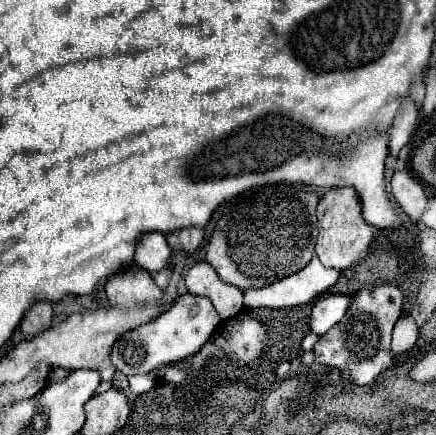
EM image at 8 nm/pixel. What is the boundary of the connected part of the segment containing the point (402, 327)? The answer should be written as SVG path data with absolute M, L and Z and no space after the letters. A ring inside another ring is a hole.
M403 315L395 329L393 329L393 345L391 345L391 353L393 355L401 355L405 351L409 351L415 341L417 341L417 335L419 335L419 329L417 329L417 323L411 315Z

